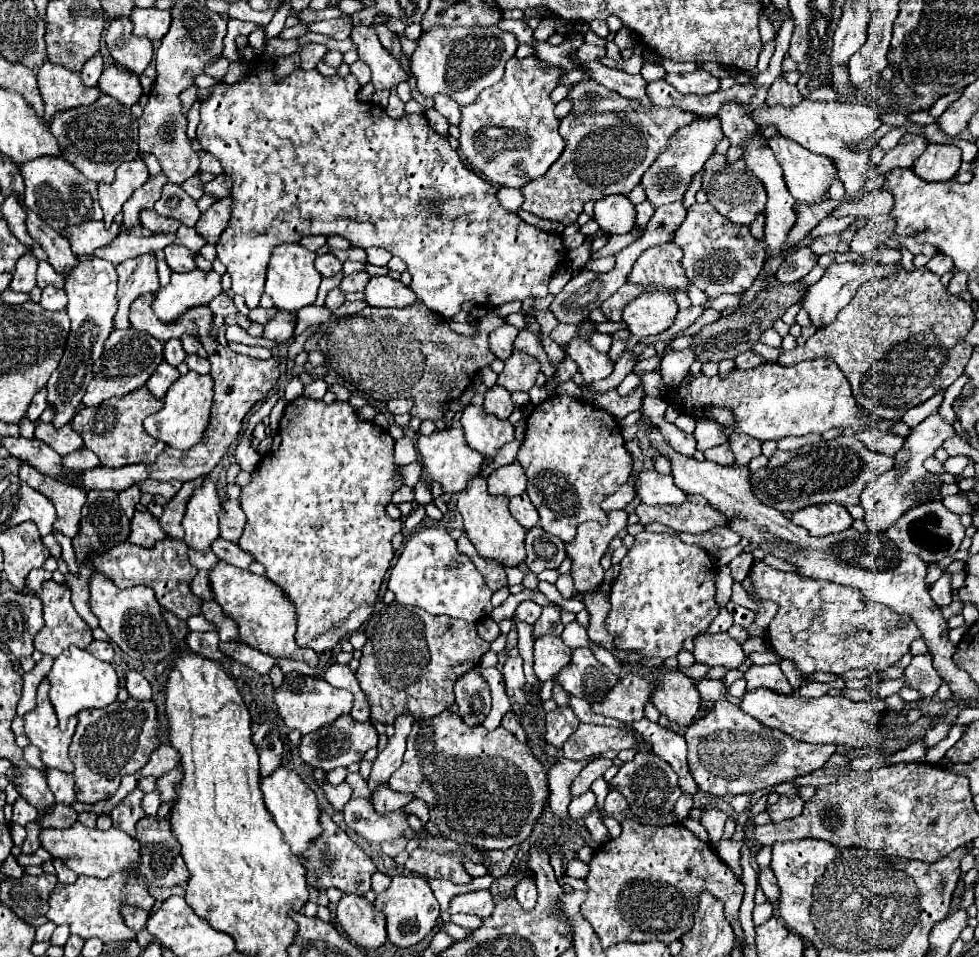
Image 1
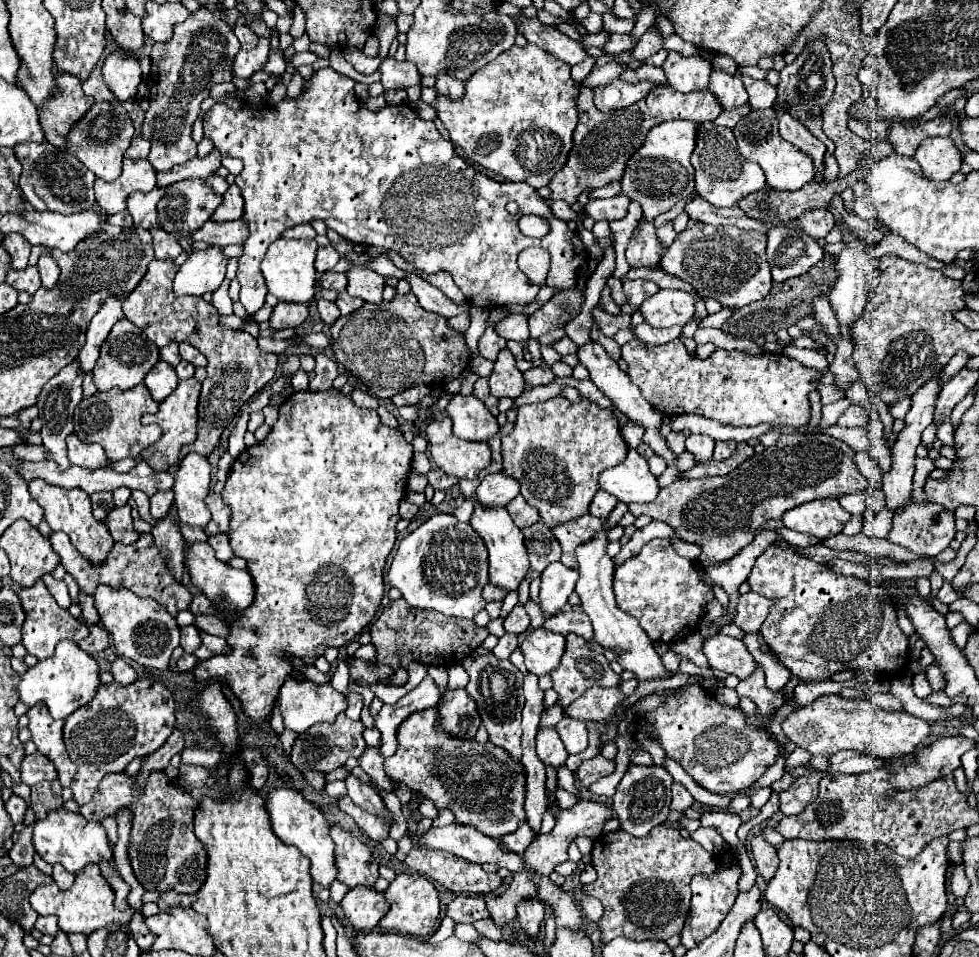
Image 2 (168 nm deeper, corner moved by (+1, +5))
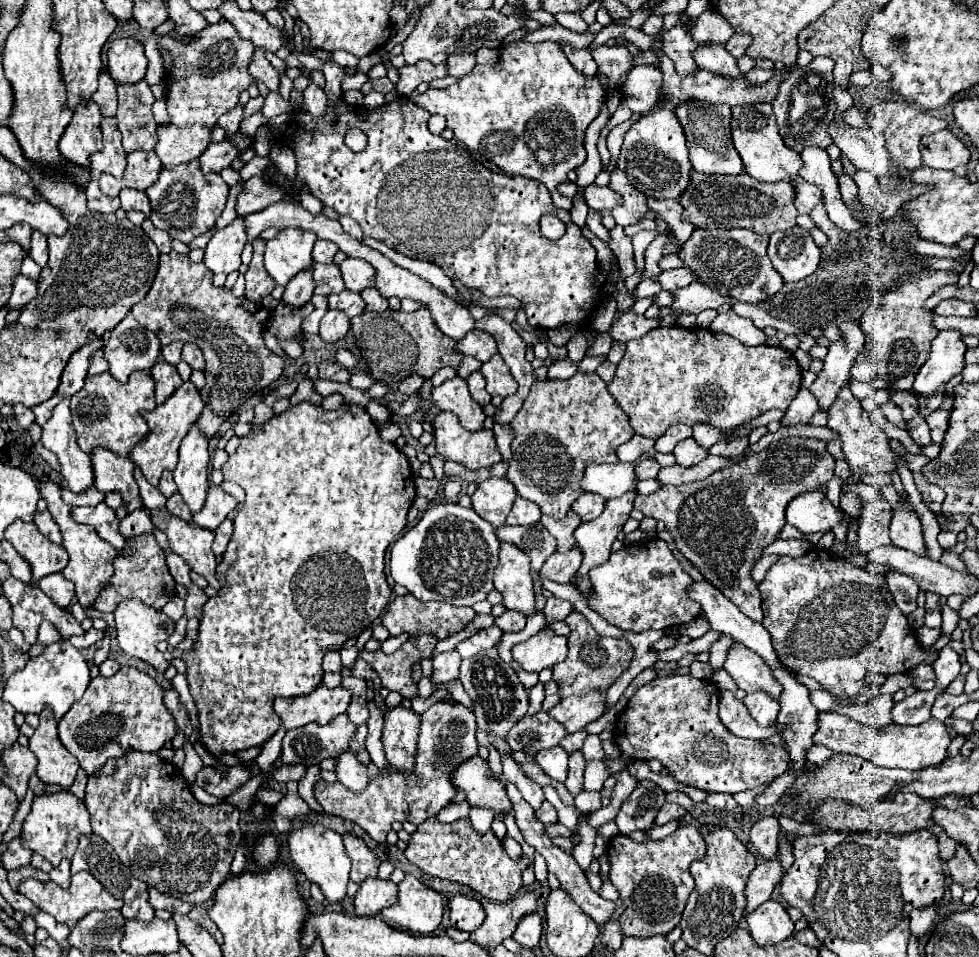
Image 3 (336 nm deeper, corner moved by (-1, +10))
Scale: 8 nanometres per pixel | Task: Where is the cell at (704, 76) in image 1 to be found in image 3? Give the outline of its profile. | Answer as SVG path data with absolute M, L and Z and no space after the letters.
M676 26L668 30L662 38L662 46L664 46L664 54L674 62L676 72L680 76L688 76L698 70L698 64L694 62L694 56L692 56L698 44L690 38L690 34L684 28Z

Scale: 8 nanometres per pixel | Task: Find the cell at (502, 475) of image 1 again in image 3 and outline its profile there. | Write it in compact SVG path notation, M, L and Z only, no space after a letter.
M492 476L478 484L478 490L472 494L472 508L494 528L498 528L504 524L514 500L516 488L512 488L506 478Z

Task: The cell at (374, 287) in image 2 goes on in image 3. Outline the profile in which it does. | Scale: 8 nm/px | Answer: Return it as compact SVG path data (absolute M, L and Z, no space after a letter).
M346 258L340 264L340 272L344 278L344 284L350 292L364 292L366 288L372 288L372 280L376 280L374 268L358 258Z

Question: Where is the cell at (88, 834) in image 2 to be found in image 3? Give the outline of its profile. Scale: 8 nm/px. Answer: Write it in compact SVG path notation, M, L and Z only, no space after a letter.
M60 792L60 794L44 794L36 796L30 814L24 820L22 826L22 842L24 848L30 848L32 852L42 854L52 866L60 864L62 858L72 860L76 848L78 848L78 838L80 834L92 836L90 830L90 820L84 804L70 792Z

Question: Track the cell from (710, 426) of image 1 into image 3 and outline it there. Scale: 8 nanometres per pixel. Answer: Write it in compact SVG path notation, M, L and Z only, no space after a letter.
M692 436L678 442L674 448L674 456L676 456L676 464L680 466L694 466L700 460L704 460L708 456L708 448L700 446Z

